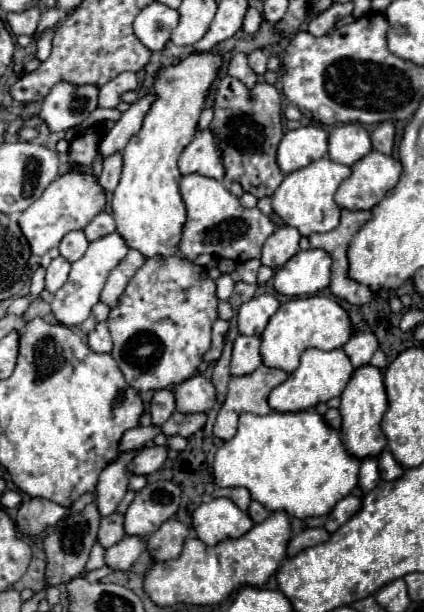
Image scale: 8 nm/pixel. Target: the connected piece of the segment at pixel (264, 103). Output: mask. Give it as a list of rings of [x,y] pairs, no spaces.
[[[224,76],[218,80],[216,86],[216,100],[214,100],[214,120],[210,124],[216,136],[216,146],[224,152],[224,166],[226,166],[226,176],[224,180],[228,182],[238,182],[244,192],[254,194],[256,198],[272,196],[276,192],[276,186],[284,180],[282,170],[276,164],[276,150],[282,140],[282,118],[280,118],[280,94],[278,90],[268,84],[256,84],[254,90],[248,90],[240,80],[232,76]]]

